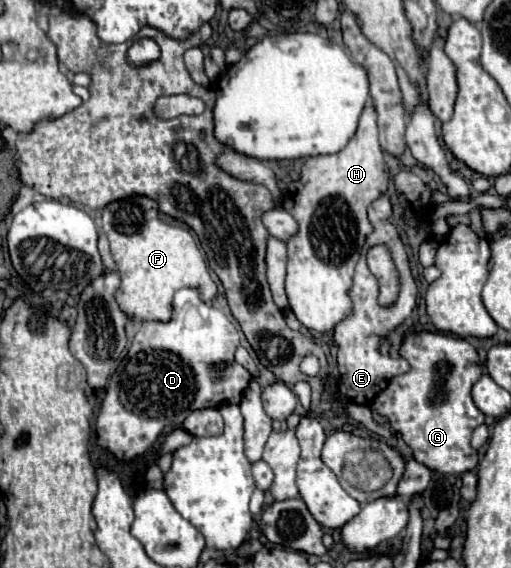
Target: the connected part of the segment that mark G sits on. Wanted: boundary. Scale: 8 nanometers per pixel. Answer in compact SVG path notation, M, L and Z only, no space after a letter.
M421 331L421 333L411 333L403 339L399 355L403 359L409 361L409 365L413 367L413 371L393 377L389 381L389 385L373 399L371 409L383 417L389 419L391 427L403 435L403 441L411 447L413 457L427 465L433 471L439 473L451 473L451 475L459 475L459 473L467 473L471 469L477 467L477 451L471 449L469 439L475 427L479 427L485 419L485 415L475 407L473 399L471 399L471 387L473 383L481 377L481 367L477 361L477 351L471 343L467 343L465 339L457 339L445 333L429 333L429 331Z

